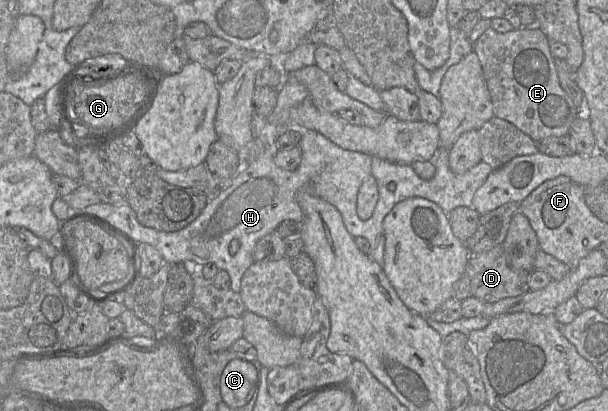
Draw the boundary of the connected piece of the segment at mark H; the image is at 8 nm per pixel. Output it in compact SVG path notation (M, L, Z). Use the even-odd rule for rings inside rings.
M303 130L298 145L302 150L302 157L299 166L295 170L282 169L274 163L273 156L260 154L246 169L241 169L236 174L228 187L215 195L211 195L206 207L192 223L176 232L161 232L141 225L129 204L111 205L100 202L88 206L85 211L104 218L113 226L124 231L134 241L153 246L161 254L165 263L184 263L191 260L200 266L208 263L215 264L219 270L224 270L229 274L230 288L234 292L240 292L242 277L245 271L254 263L253 253L257 242L265 235L274 232L278 225L285 220L291 220L299 224L303 222L304 214L296 200L298 191L303 188L309 188L315 196L336 207L349 234L353 238L363 237L367 239L370 244L368 256L382 267L385 248L383 220L397 203L412 197L425 198L436 203L446 213L450 213L457 207L472 207L475 192L484 184L493 171L490 165L481 161L467 172L455 174L449 166L450 149L439 146L430 160L436 168L436 173L432 179L424 180L415 173L411 165L372 157L362 152L345 150L314 130ZM369 175L373 175L377 182L379 196L372 216L367 220L361 220L356 209L357 195L363 181ZM232 240L239 241L239 249L235 254L229 252L229 245Z

